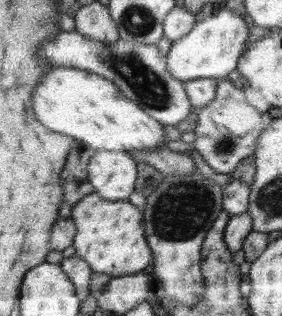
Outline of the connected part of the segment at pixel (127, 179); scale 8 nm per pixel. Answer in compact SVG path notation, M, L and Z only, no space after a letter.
M97 151L89 164L89 184L103 199L128 200L138 177L137 163L121 151Z

